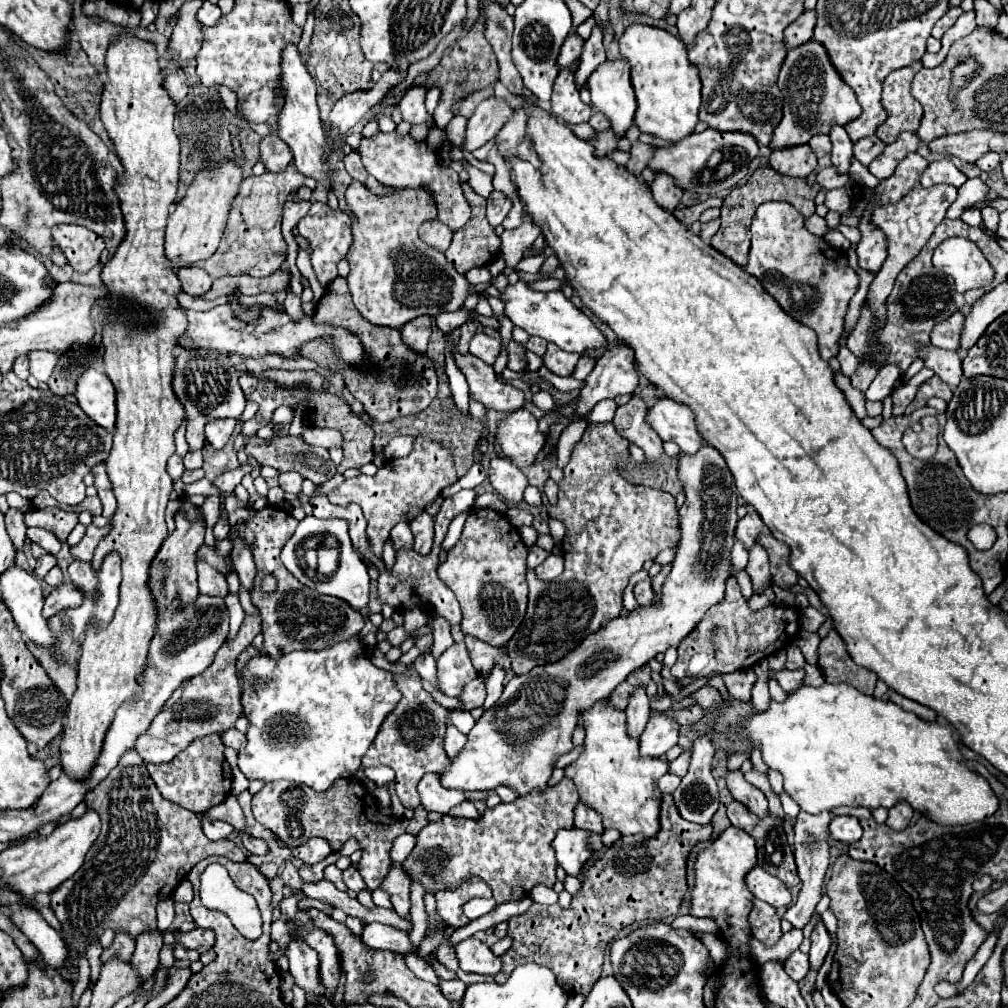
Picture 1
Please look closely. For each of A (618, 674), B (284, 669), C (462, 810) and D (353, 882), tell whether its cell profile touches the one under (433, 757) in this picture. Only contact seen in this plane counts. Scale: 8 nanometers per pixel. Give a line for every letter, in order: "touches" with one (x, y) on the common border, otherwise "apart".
A: touches (445, 767)
B: touches (384, 719)
C: apart
D: apart

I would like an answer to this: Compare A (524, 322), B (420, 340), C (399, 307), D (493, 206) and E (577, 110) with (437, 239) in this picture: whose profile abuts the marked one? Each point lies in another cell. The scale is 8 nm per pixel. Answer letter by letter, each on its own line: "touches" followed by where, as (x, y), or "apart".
A: apart
B: apart
C: touches (424, 240)
D: apart
E: apart

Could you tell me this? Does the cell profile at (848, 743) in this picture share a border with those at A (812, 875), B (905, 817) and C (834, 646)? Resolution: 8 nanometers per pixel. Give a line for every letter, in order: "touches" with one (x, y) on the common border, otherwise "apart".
A: touches (813, 813)
B: touches (905, 802)
C: touches (850, 685)

